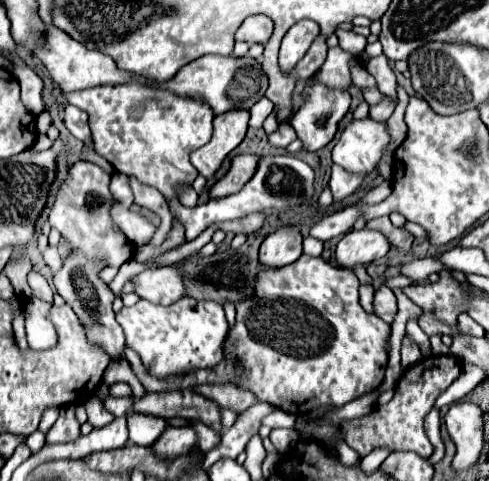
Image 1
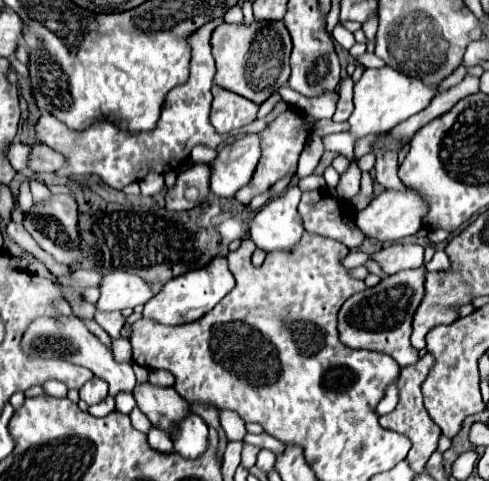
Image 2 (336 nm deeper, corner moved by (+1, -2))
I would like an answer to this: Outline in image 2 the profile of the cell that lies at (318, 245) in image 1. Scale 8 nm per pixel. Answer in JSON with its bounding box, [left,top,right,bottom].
[297,187,365,249]

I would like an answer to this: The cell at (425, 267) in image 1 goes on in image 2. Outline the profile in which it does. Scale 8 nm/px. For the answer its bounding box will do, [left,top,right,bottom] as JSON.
[371,243,423,275]

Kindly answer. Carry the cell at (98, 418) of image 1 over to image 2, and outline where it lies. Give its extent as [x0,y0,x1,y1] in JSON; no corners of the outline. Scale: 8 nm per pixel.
[79,377,107,405]

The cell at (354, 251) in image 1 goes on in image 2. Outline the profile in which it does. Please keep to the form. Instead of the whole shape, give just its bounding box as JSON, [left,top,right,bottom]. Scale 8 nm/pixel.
[355,187,429,241]

